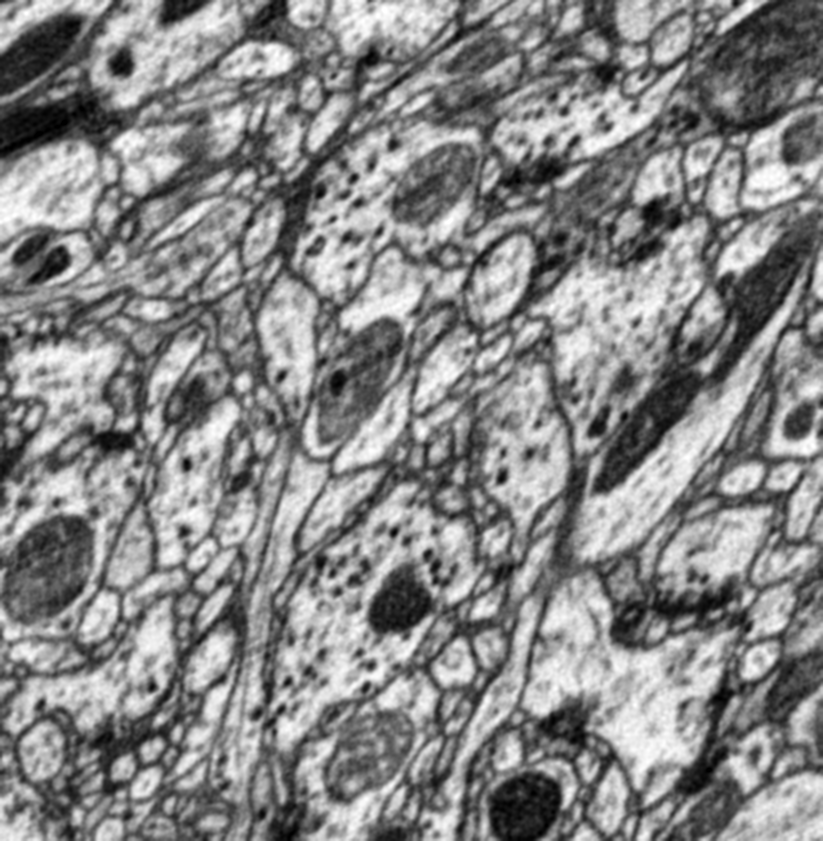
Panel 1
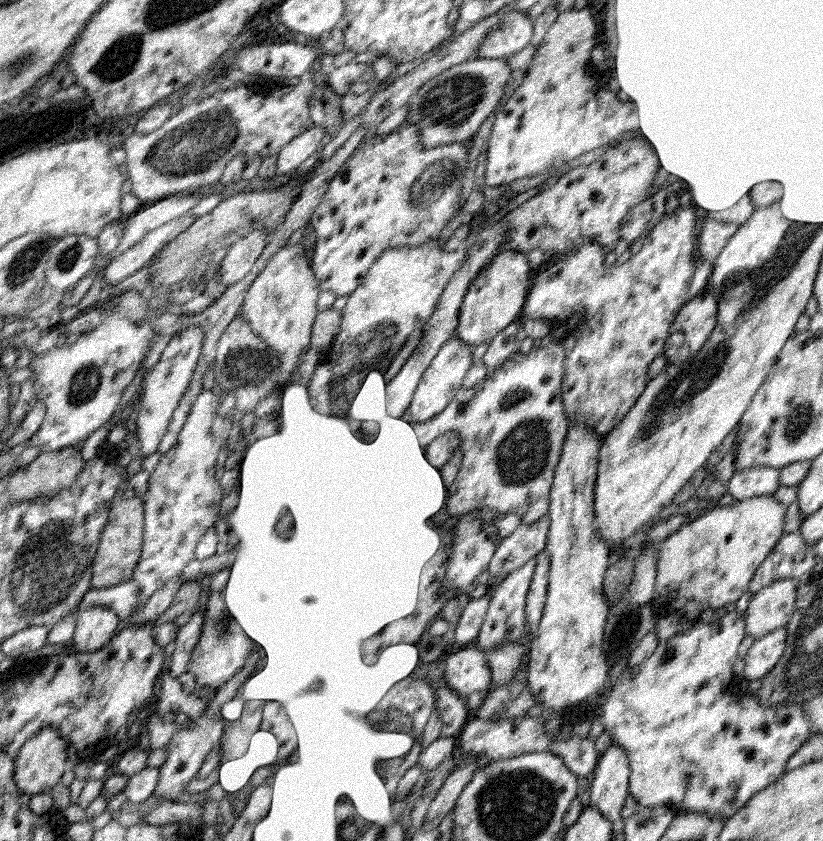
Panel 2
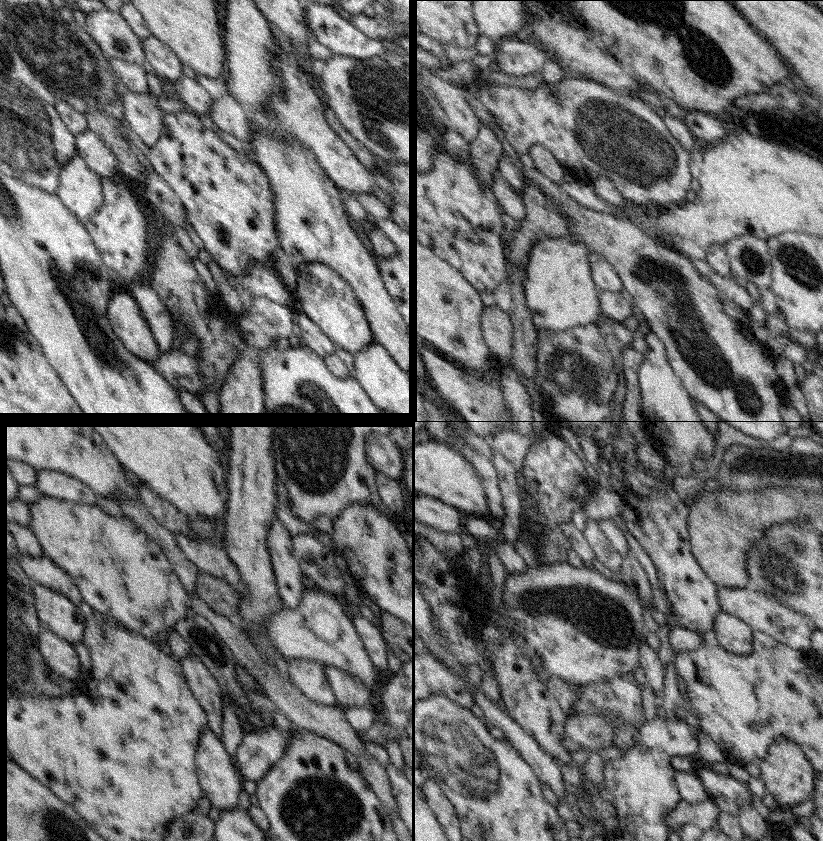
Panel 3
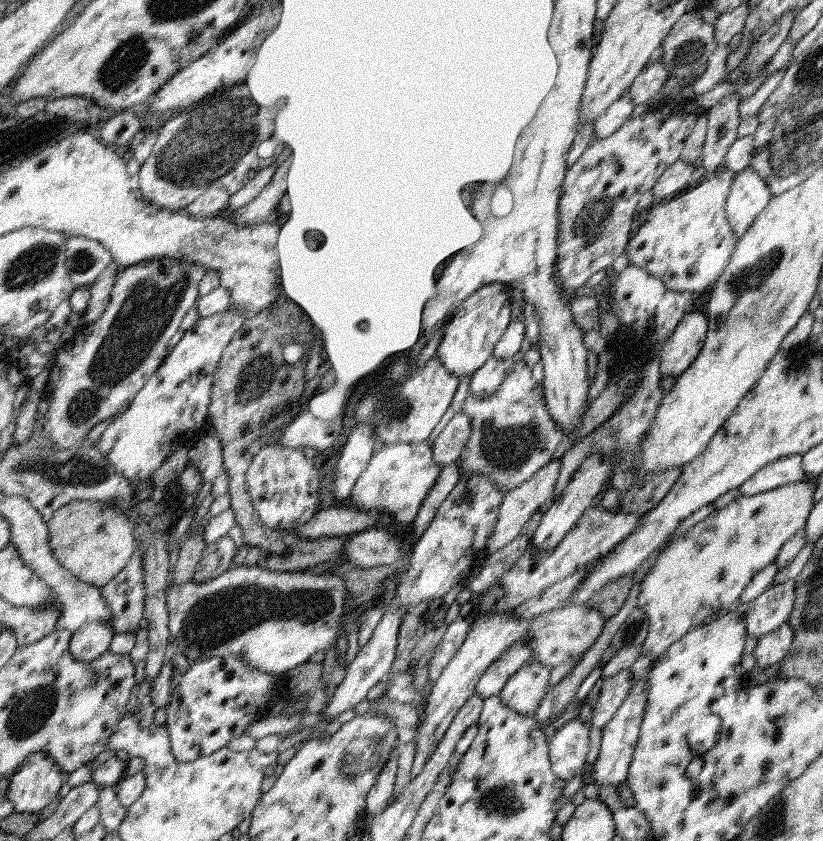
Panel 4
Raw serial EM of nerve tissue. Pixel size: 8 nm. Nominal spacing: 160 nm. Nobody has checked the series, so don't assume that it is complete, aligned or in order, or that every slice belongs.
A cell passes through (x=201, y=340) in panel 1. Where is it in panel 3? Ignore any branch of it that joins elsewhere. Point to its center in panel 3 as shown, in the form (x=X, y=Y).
(x=674, y=416)

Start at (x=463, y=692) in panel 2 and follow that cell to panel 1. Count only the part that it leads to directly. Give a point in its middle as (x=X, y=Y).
(x=457, y=668)

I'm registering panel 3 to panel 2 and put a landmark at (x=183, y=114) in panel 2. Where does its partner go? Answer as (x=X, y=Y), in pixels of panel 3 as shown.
(x=644, y=114)

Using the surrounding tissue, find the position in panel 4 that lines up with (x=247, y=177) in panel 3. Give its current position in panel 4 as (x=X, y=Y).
(x=572, y=185)

